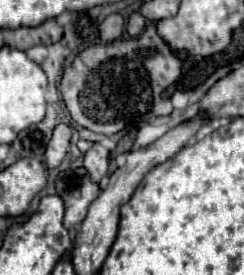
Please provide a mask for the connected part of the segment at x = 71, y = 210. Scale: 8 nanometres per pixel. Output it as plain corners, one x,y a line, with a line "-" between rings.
68,168
56,174
54,188
56,194
64,198
64,226
68,230
86,218
88,206
100,194
100,186
92,182
86,168

